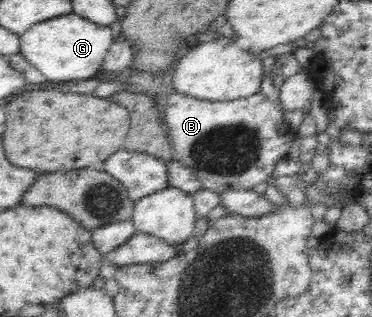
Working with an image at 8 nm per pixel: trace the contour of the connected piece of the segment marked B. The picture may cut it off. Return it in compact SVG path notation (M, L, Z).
M175 92L168 96L165 106L165 126L168 130L174 159L190 168L203 188L220 194L227 189L252 190L272 176L276 164L287 158L292 147L293 129L286 122L283 111L261 92L248 98L211 102L198 100Z

